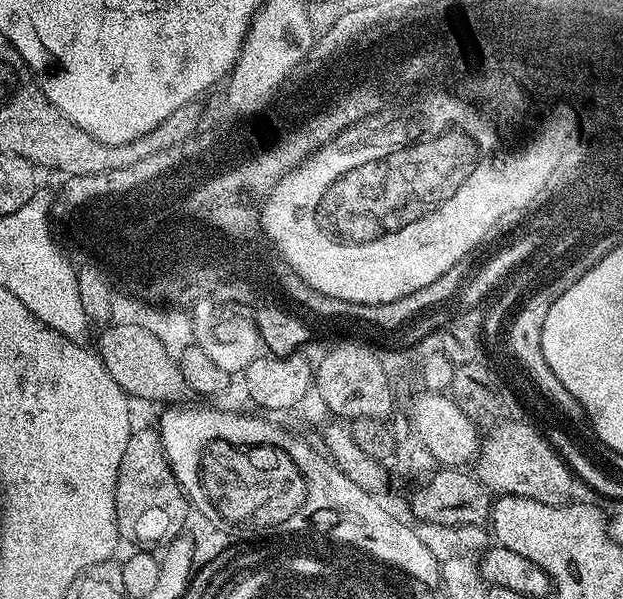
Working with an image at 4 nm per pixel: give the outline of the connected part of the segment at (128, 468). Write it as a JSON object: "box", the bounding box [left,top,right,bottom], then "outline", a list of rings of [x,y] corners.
{"box":[117,427,191,546],"outline":[[[138,427],[127,442],[117,479],[117,530],[124,539],[134,540],[137,546],[153,546],[149,544],[164,545],[180,537],[177,535],[183,532],[191,513],[177,475],[165,453],[160,431]]]}

